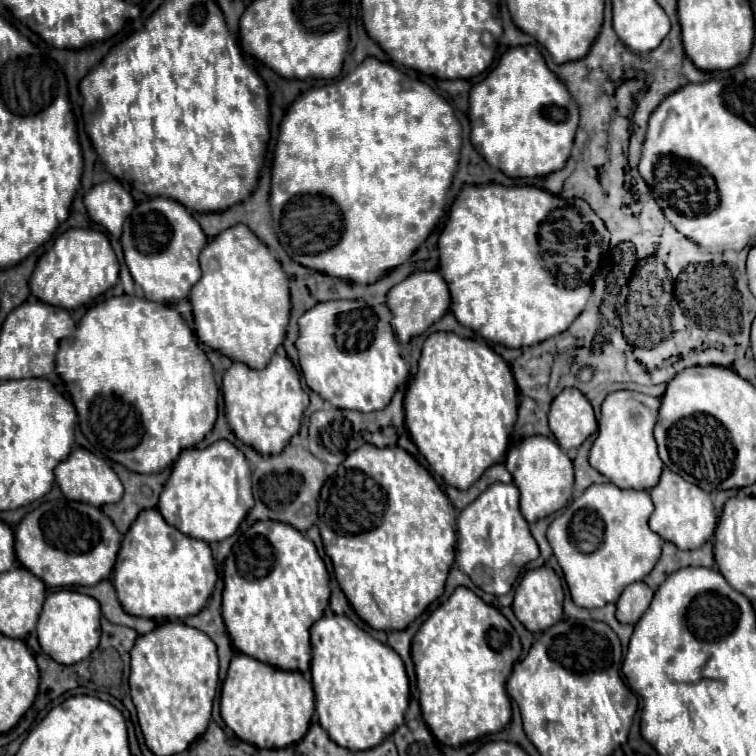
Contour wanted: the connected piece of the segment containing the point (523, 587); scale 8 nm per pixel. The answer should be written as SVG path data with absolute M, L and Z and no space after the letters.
M544 564L522 576L514 592L512 610L530 632L538 634L562 618L562 602L564 592L560 578Z

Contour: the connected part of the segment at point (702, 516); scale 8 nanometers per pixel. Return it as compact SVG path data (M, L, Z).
M664 468L660 482L650 490L652 502L654 502L654 514L650 516L650 528L660 534L664 540L676 544L682 550L698 548L704 544L716 528L716 510L710 500L710 494L704 492L700 486L686 482L680 474L674 474L672 470Z

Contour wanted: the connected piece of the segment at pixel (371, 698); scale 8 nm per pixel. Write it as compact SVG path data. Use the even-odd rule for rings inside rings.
M326 612L310 628L310 642L312 642L310 670L316 692L316 716L320 726L342 748L368 750L378 746L388 734L392 734L404 722L404 712L408 708L410 694L404 662L388 644L382 644L380 640L372 638L366 630L358 628L348 616L340 616L334 612Z

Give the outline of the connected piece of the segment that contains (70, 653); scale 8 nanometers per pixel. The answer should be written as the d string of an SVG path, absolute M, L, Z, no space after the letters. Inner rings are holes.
M56 590L52 594L46 596L46 602L44 602L44 610L38 618L38 642L42 646L42 650L54 658L56 662L60 664L76 664L80 660L84 660L86 656L90 656L92 650L98 648L98 640L100 640L100 602L88 594L82 594L78 590Z

